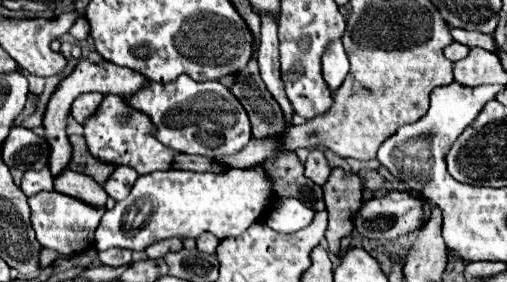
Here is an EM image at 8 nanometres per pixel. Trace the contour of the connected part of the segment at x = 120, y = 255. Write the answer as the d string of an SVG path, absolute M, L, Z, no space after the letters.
M109 248L105 252L101 252L101 264L105 266L129 266L131 264L131 250L123 250L123 248Z

